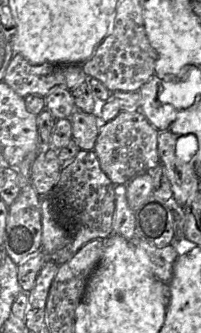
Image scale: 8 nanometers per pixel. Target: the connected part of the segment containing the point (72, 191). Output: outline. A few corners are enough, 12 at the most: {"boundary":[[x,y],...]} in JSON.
{"boundary":[[94,150],[61,168],[47,196],[70,242],[57,264],[113,234],[115,185]]}

